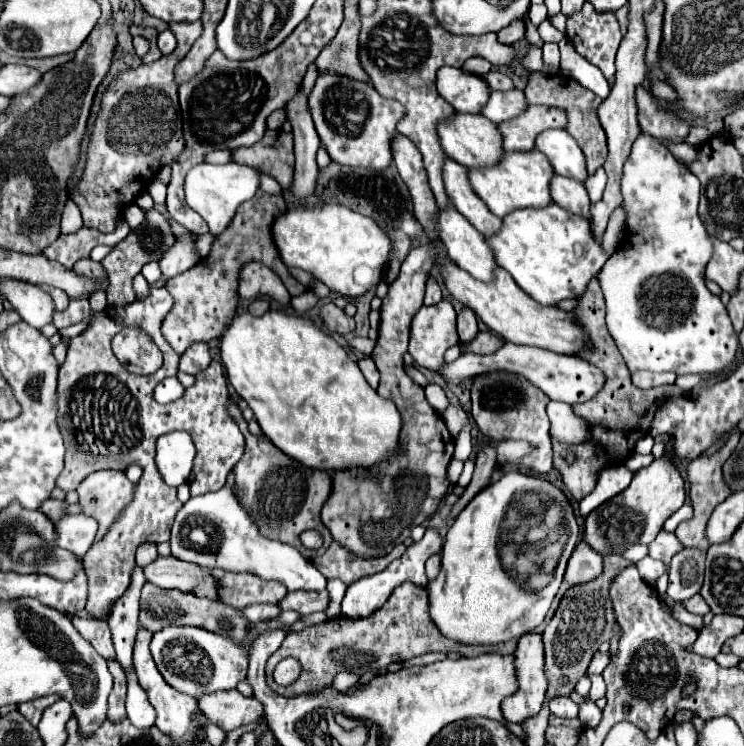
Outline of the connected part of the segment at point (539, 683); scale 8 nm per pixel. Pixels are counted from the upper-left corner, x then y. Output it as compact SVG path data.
M523 634L519 638L515 666L519 690L503 700L503 716L507 722L523 724L527 718L539 714L549 686L543 674L543 642L539 634Z

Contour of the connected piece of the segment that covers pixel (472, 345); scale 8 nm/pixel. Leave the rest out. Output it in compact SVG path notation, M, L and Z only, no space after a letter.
M479 332L471 342L461 342L461 348L473 354L493 354L495 350L499 350L499 346L503 346L503 340L499 340L491 332Z

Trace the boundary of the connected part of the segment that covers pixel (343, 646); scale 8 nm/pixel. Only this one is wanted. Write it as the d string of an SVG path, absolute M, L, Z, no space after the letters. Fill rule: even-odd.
M405 582L389 596L385 606L369 618L333 618L295 632L295 658L301 662L303 672L295 686L279 686L279 694L285 698L309 694L315 690L315 682L331 682L337 672L353 672L361 676L367 670L375 674L385 674L391 662L403 662L425 652L459 652L461 656L479 656L485 652L511 654L515 646L517 640L509 640L497 646L467 646L445 638L429 616L427 588Z

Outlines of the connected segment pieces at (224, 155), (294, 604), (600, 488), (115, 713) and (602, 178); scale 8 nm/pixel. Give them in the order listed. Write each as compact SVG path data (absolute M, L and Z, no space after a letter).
M213 150L205 156L205 162L209 164L227 164L231 160L231 150Z
M327 590L323 592L289 592L281 602L281 610L297 610L303 616L313 614L313 612L325 612L329 606L329 594Z
M607 466L607 470L603 470L603 474L599 474L599 482L597 482L595 490L579 502L581 516L587 516L599 504L603 504L605 500L623 492L629 486L631 478L633 478L633 472L627 466Z
M109 662L109 672L113 674L113 690L109 696L109 722L121 722L125 720L125 672L119 662Z
M599 168L597 174L593 174L593 176L585 182L585 188L587 188L591 200L599 200L599 198L601 198L601 194L603 194L603 190L605 190L605 184L607 184L607 174L605 174L603 168Z

